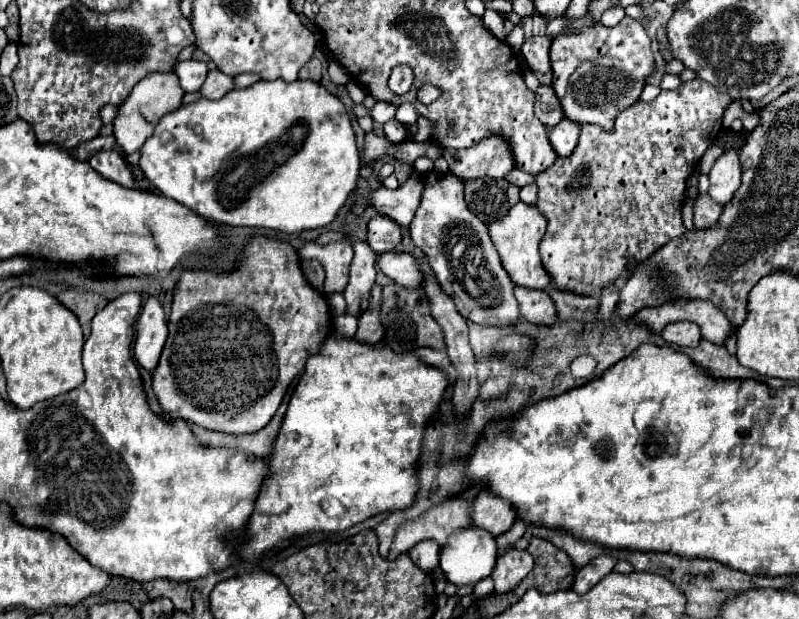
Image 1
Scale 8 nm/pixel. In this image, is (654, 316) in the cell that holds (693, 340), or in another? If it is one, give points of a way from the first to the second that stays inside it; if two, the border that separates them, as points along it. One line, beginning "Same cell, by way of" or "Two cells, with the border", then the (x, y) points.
Two cells, with the border (662, 333), (662, 330), (667, 325), (669, 325), (669, 323), (674, 323), (677, 321), (692, 321), (693, 323), (696, 323), (699, 326), (702, 340)

